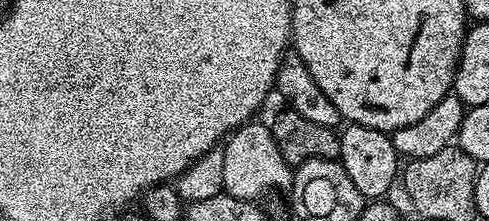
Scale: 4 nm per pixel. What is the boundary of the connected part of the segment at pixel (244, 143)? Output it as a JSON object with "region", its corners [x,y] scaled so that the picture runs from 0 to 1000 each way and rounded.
{"region":[[[519,538],[468,606],[456,656],[456,860],[481,882],[481,900],[526,910],[556,855],[597,860],[601,751],[591,747],[571,701],[571,665],[558,624],[558,588],[548,561],[532,566]]]}

